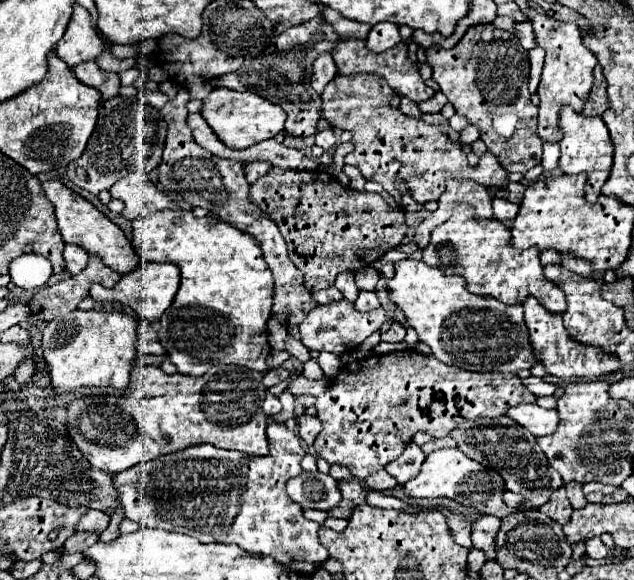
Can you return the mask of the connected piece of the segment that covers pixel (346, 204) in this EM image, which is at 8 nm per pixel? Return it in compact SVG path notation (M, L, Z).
M273 166L269 174L251 184L249 198L281 230L289 256L303 272L309 290L331 286L339 272L371 266L383 254L397 248L407 234L405 214L399 208L389 206L375 192L345 188L333 174L321 170L293 172Z

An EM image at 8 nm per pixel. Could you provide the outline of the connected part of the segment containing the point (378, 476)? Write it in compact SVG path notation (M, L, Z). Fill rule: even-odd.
M379 470L379 472L371 474L371 476L367 476L365 484L367 484L367 488L369 488L369 490L387 492L387 494L389 494L389 492L395 492L395 488L397 488L395 478L391 478L391 476L387 474L387 470Z

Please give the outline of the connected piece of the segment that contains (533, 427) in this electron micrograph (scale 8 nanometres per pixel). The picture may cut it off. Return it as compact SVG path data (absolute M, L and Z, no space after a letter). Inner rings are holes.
M519 404L507 410L507 416L513 418L517 424L533 432L535 436L553 434L559 422L557 410L545 410L537 404Z

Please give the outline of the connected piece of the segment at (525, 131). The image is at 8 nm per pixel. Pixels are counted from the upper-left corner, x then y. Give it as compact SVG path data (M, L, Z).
M493 24L473 26L467 30L461 42L451 50L443 50L441 46L427 48L427 62L433 66L433 80L439 84L441 92L455 106L457 114L465 116L469 124L479 128L479 134L481 134L479 138L485 142L487 150L499 158L499 164L505 170L523 174L533 166L541 164L543 142L537 136L537 106L531 104L529 90L527 90L529 58L527 58L527 50L519 44L519 40L513 34L507 34L503 38L495 34Z

